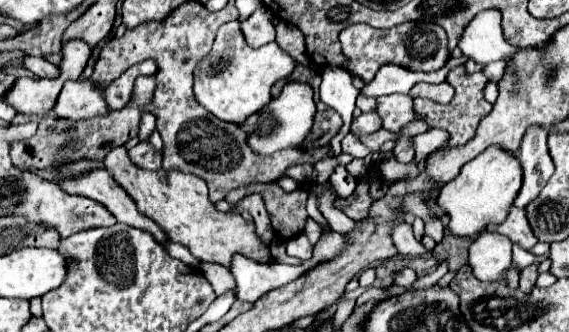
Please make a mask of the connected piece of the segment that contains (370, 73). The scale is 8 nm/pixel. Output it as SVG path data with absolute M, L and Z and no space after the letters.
M404 22L390 30L378 30L364 23L348 26L340 34L342 54L346 62L342 64L352 76L358 76L364 80L364 84L372 82L376 72L386 64L396 64L414 72L434 72L446 66L450 60L448 52L448 38L442 26L434 22Z

